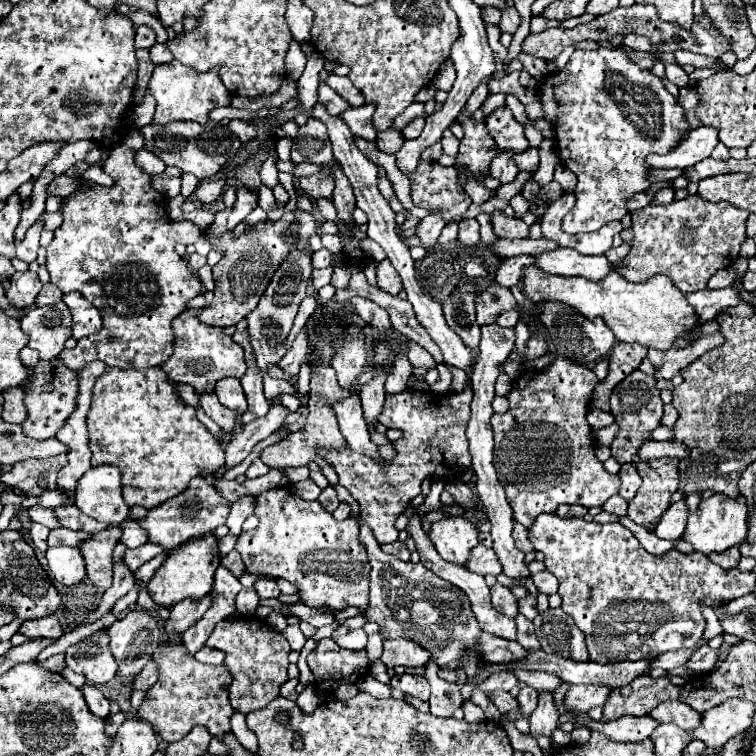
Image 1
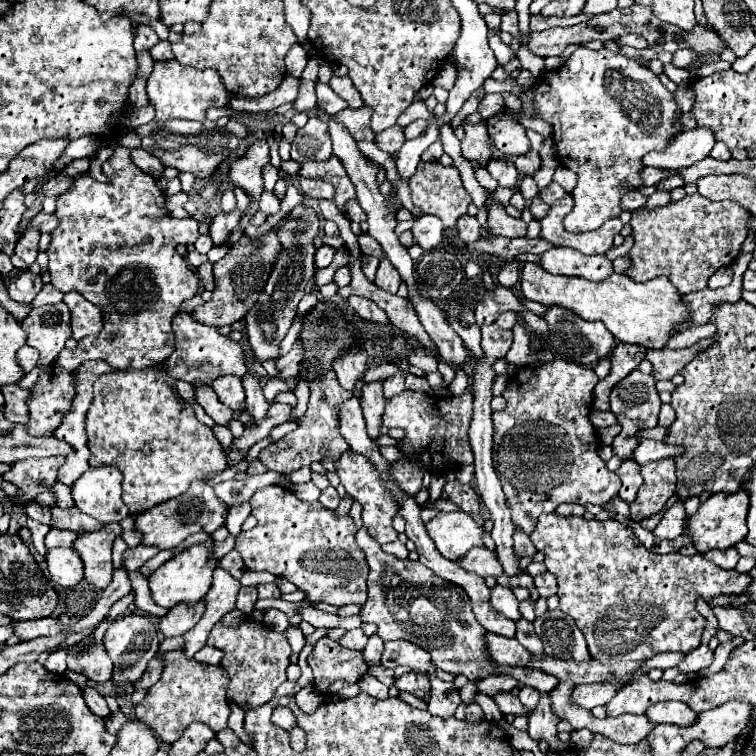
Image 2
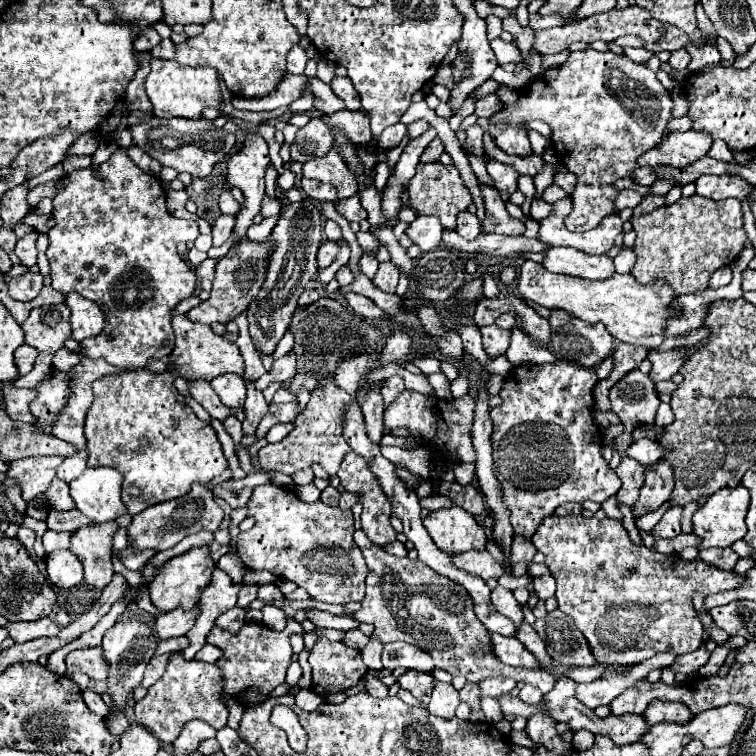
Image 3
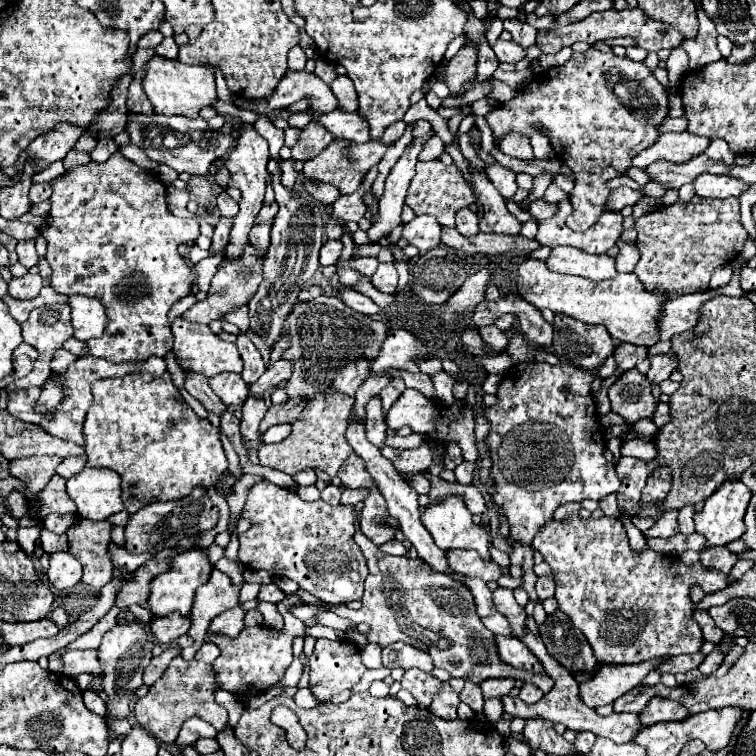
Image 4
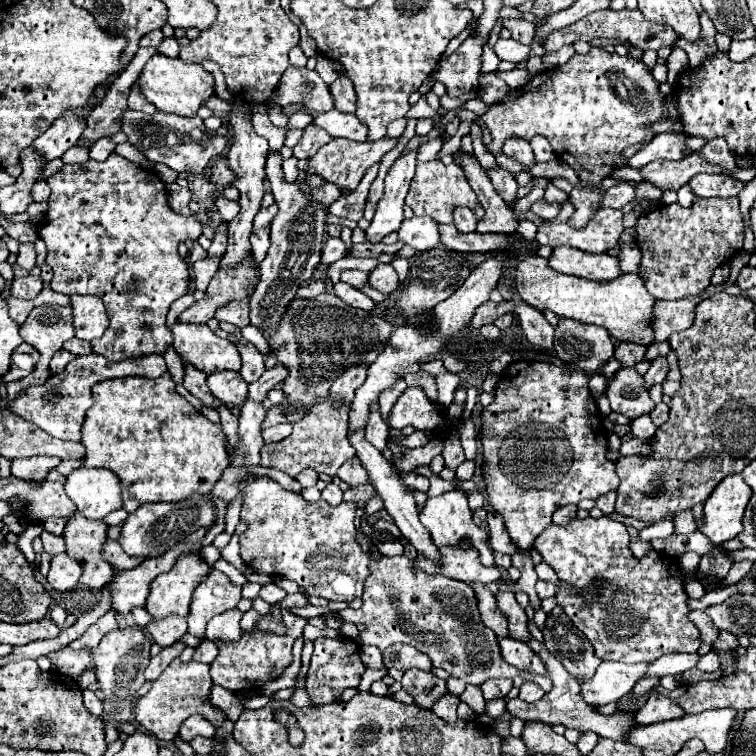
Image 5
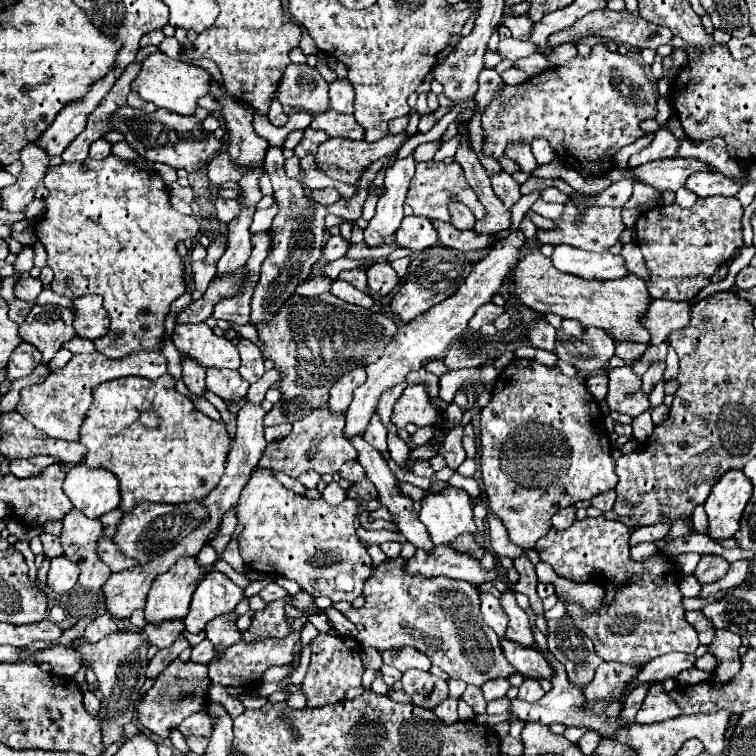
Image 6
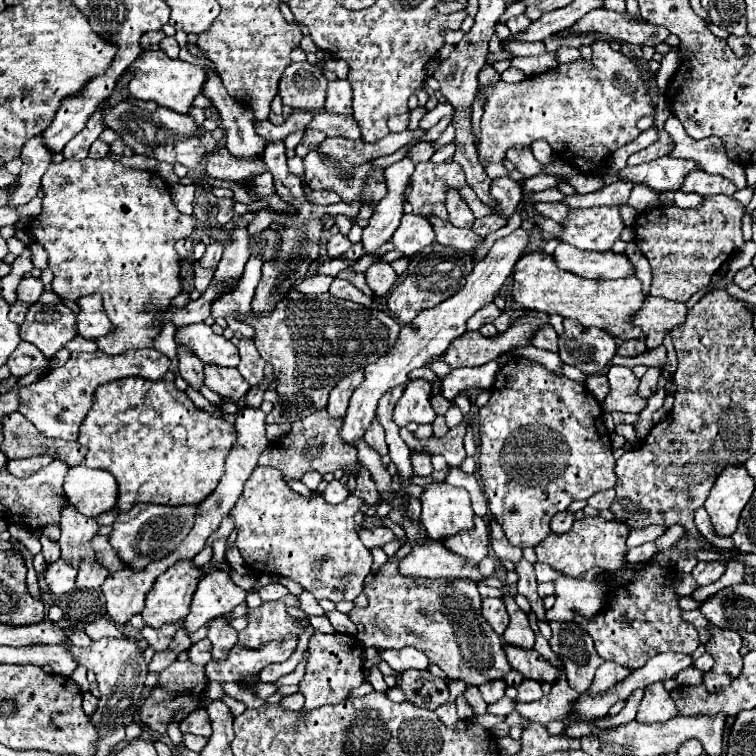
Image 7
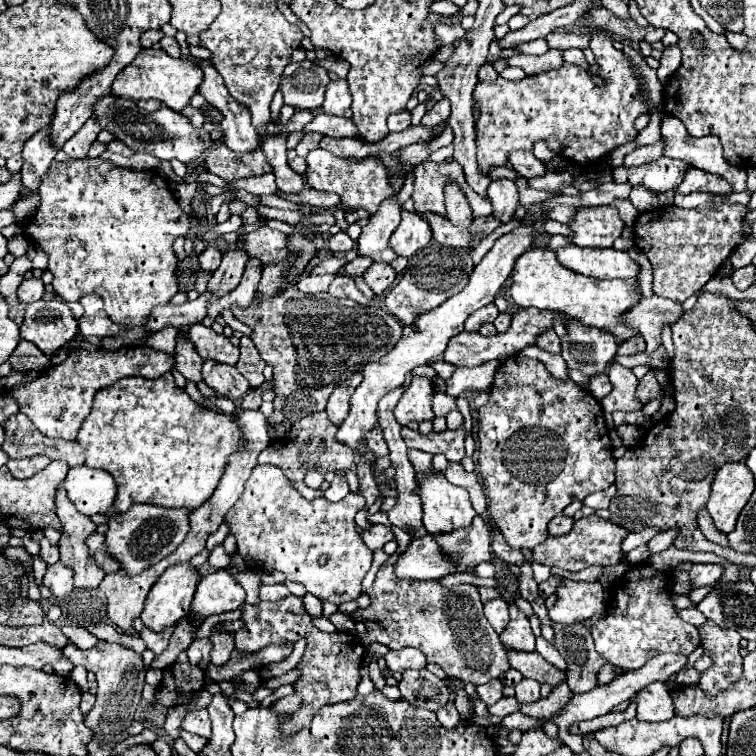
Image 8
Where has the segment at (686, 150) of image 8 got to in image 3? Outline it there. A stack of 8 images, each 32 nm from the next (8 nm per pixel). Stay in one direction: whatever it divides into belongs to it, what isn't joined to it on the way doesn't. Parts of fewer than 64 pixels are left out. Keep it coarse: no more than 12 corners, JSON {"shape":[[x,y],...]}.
{"shape":[[714,140],[708,156],[732,162],[734,156],[724,140]]}

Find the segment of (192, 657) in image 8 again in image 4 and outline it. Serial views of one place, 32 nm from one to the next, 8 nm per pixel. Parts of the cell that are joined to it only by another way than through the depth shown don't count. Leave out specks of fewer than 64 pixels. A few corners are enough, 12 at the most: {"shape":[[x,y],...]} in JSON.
{"shape":[[204,642],[196,660],[212,664],[220,650],[214,642]]}

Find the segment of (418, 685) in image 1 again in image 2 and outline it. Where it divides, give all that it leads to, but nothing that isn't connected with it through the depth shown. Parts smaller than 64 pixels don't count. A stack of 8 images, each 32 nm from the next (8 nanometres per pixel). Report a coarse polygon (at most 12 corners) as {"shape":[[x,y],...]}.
{"shape":[[406,672],[394,680],[422,700],[430,694],[430,678],[422,672]]}

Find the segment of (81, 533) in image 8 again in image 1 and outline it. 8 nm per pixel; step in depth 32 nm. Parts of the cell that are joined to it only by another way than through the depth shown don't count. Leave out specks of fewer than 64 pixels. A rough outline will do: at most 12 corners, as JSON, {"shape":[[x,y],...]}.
{"shape":[[116,524],[82,540],[88,580],[102,590],[112,584]]}

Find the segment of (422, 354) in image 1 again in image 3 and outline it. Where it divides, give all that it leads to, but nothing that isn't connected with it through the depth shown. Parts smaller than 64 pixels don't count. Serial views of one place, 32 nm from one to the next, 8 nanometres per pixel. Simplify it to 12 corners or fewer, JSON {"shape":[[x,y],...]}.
{"shape":[[416,358],[416,366],[428,376],[440,372],[440,360]]}

